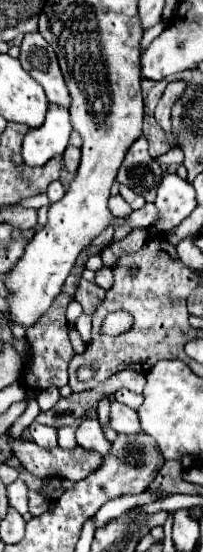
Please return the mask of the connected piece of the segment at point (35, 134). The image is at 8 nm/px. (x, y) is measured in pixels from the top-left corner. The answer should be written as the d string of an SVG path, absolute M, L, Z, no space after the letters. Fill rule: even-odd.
M48 103L46 121L38 129L30 129L24 137L22 157L26 165L44 165L48 159L64 153L72 133L70 113L60 105Z

